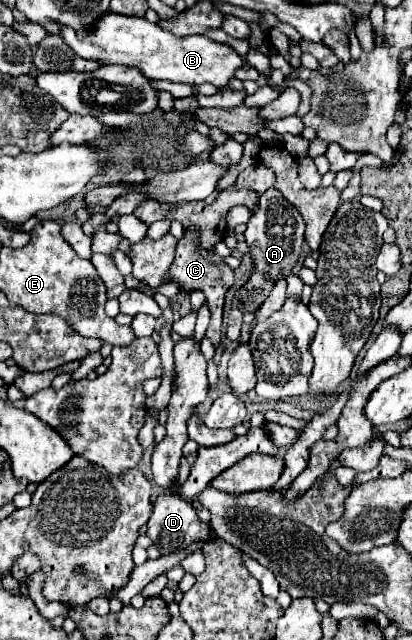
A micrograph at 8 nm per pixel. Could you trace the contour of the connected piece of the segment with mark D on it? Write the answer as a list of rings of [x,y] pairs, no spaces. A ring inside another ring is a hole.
[[[183,455],[180,461],[180,473],[176,477],[174,489],[158,495],[156,501],[152,503],[152,517],[148,521],[148,533],[146,535],[152,539],[152,543],[158,547],[158,551],[162,555],[180,551],[180,549],[184,549],[186,545],[190,545],[190,543],[194,543],[198,539],[206,541],[210,537],[210,525],[200,521],[198,513],[192,507],[192,503],[180,497],[180,489],[182,489],[184,481],[188,479],[188,475],[190,475],[190,465],[188,465],[187,458]]]

